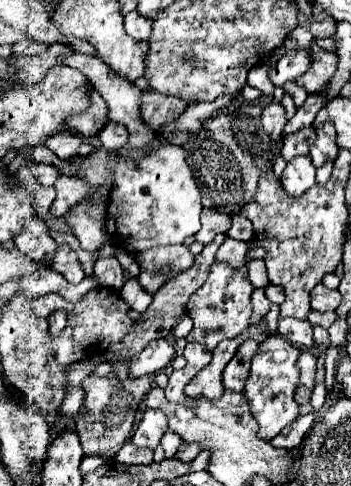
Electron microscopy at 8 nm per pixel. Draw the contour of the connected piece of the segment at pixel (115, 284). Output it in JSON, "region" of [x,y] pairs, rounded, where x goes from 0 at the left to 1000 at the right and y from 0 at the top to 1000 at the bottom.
{"region":[[[291,529],[268,541],[268,570],[285,574],[285,582],[319,599],[342,599],[353,586],[353,562],[330,529]]]}

